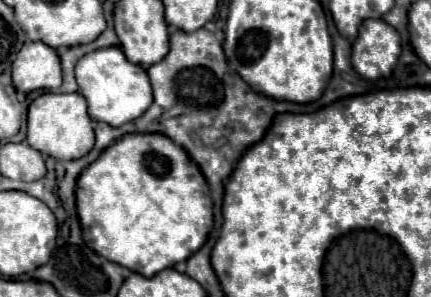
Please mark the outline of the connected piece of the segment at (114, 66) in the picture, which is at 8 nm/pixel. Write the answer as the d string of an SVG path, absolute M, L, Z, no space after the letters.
M118 46L102 48L82 56L76 64L76 82L80 94L88 102L88 114L96 122L106 122L108 126L120 126L136 120L152 104L152 88L148 84L148 74L142 66L126 60Z

